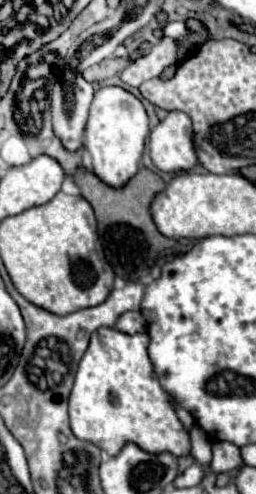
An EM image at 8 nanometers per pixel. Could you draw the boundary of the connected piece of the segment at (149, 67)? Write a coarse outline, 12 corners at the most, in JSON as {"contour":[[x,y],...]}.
{"contour":[[174,40],[162,42],[120,74],[138,88],[176,64]]}

